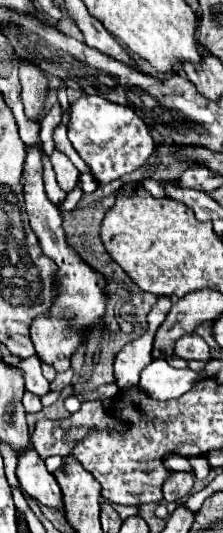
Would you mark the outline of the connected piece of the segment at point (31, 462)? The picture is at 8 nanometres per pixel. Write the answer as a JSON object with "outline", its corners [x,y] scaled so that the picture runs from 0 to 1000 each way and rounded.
{"outline":[[[143,837],[81,852],[72,893],[90,901],[99,919],[126,931],[143,931],[152,938],[170,938],[197,949],[233,949],[233,953],[278,957],[278,927],[269,927],[260,904],[206,882],[197,863],[161,852],[161,844]]]}

